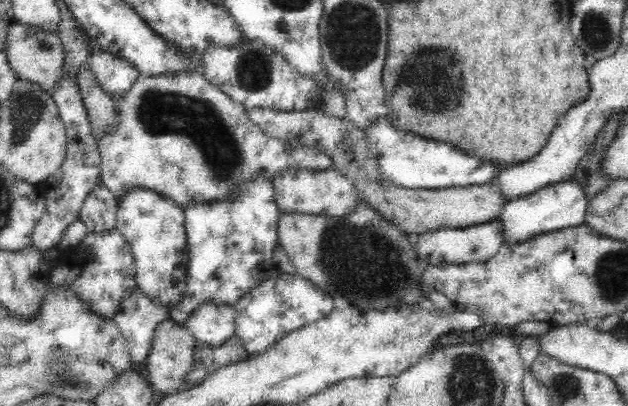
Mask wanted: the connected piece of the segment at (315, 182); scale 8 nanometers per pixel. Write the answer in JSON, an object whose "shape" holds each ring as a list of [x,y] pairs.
{"shape":[[[332,168],[323,171],[286,169],[273,178],[274,198],[279,213],[302,213],[325,217],[348,216],[358,205],[358,191],[342,173]]]}

